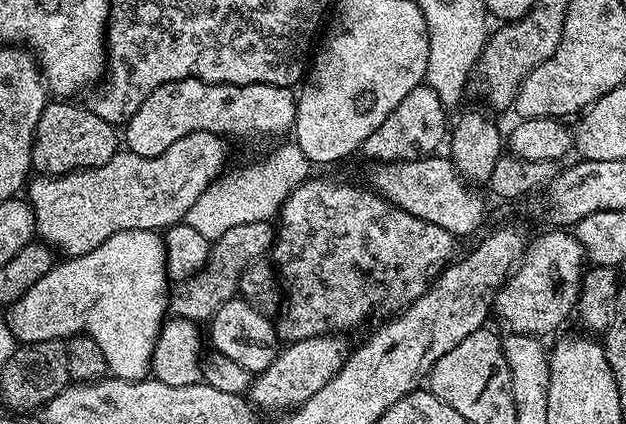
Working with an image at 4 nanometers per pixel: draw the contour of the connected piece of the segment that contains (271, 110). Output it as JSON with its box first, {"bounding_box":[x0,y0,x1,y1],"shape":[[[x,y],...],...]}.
{"bounding_box":[122,78,297,158],"shape":[[[186,78],[166,82],[138,106],[138,110],[127,120],[122,128],[122,140],[127,151],[154,158],[180,138],[186,138],[188,134],[195,132],[213,132],[215,136],[231,138],[231,136],[272,136],[275,132],[293,131],[296,123],[296,101],[297,93],[292,88],[283,88],[273,84],[211,84],[205,80]]]}

